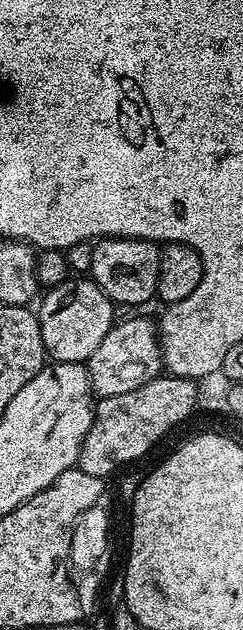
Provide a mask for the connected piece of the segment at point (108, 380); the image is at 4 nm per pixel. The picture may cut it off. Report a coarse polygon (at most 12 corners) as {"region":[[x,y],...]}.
{"region":[[150,316],[112,325],[85,362],[96,398],[160,376]]}

